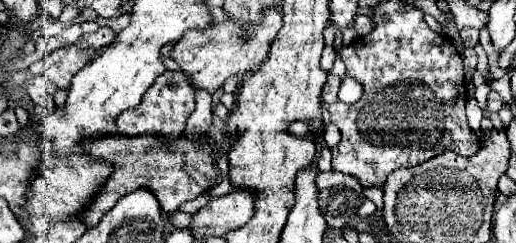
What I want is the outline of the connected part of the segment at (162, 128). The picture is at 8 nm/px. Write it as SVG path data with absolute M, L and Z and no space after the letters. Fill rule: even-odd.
M165 71L159 75L159 79L147 89L143 95L143 101L133 107L125 109L115 117L115 125L121 135L143 135L143 133L157 133L161 147L167 147L175 137L179 137L185 131L185 121L195 109L195 93L187 77L183 77L181 71ZM169 83L175 83L177 89L167 89Z

